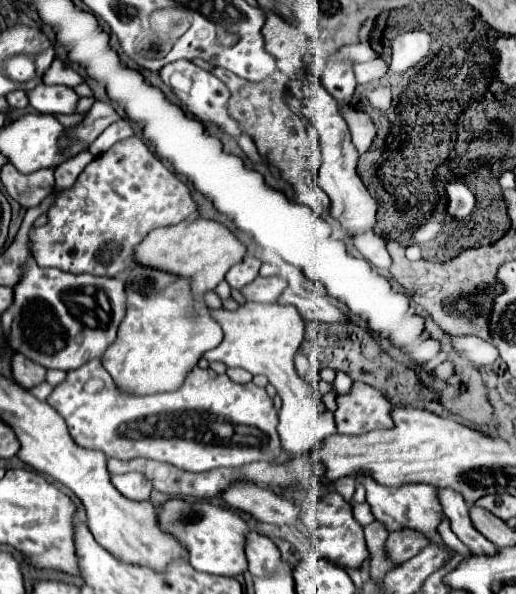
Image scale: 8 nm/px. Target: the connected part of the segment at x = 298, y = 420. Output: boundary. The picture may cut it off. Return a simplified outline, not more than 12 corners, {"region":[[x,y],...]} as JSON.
{"region":[[294,305],[214,309],[224,341],[208,361],[262,373],[282,397],[290,455],[338,433],[292,359],[306,331]]}

